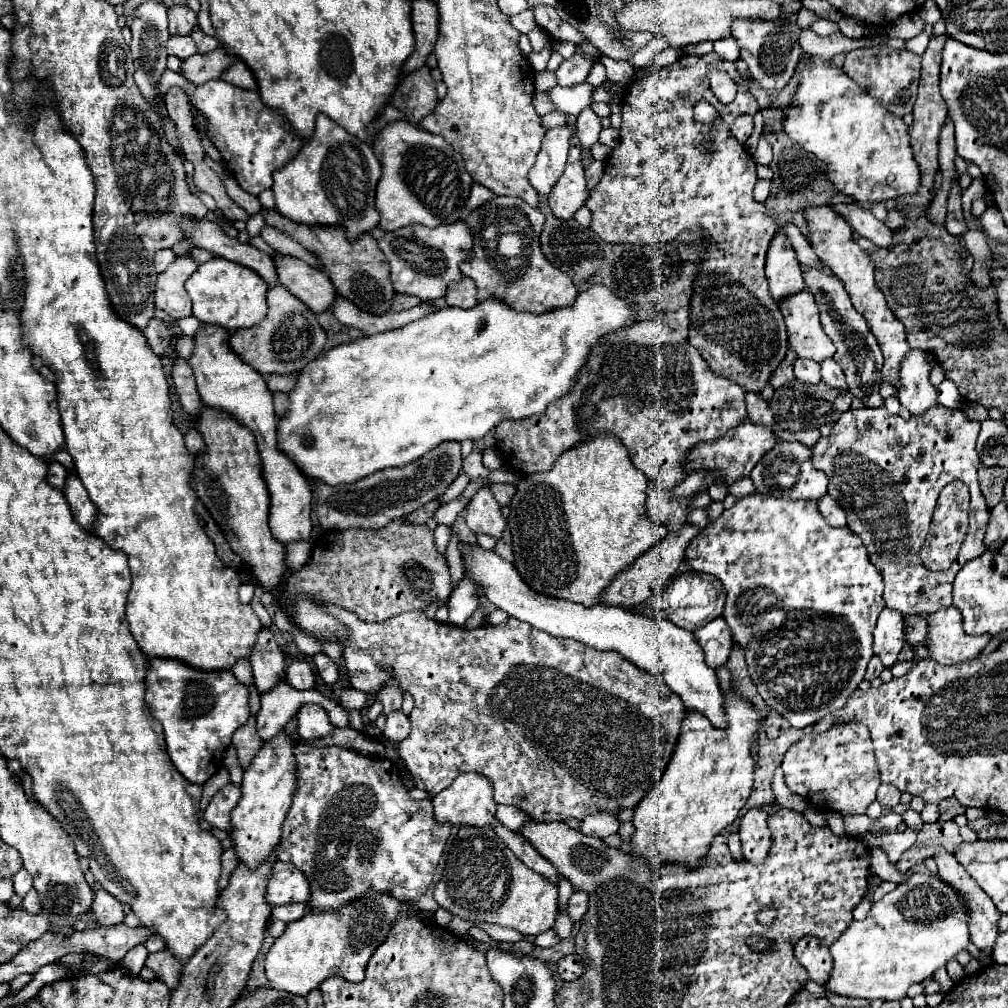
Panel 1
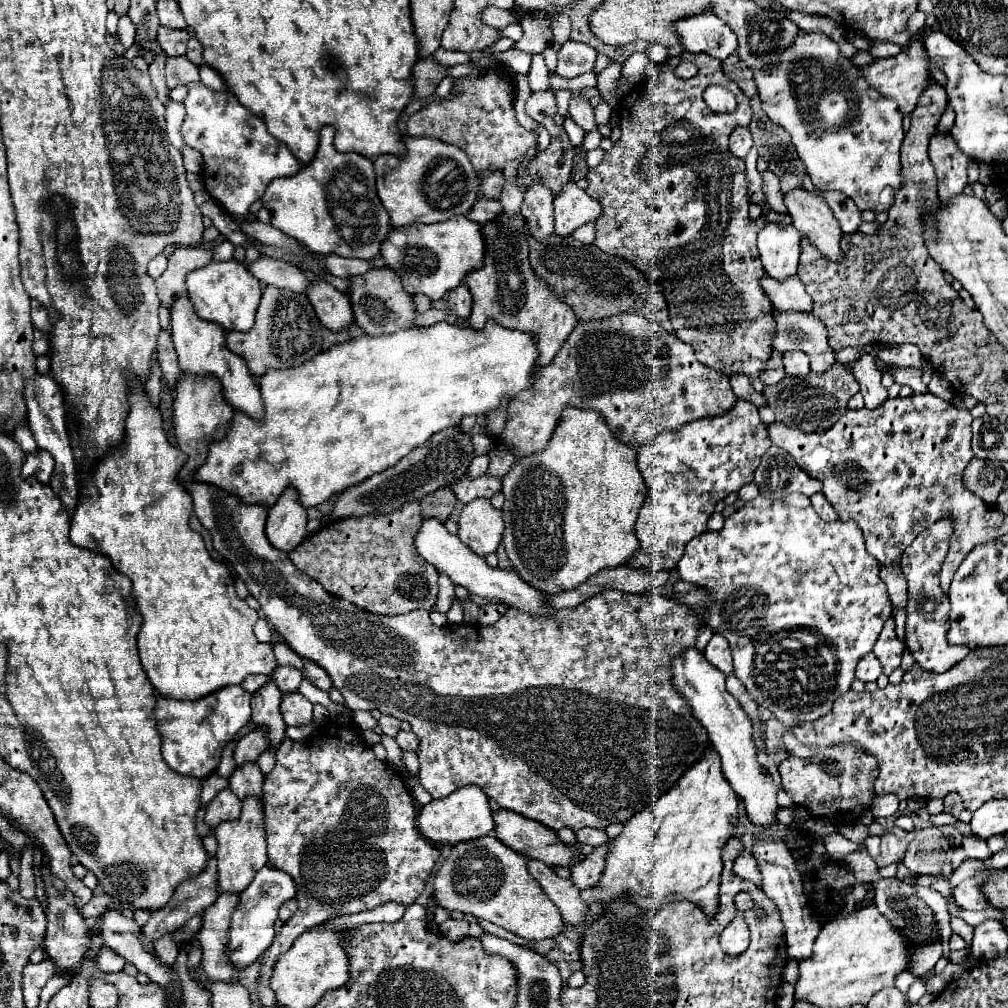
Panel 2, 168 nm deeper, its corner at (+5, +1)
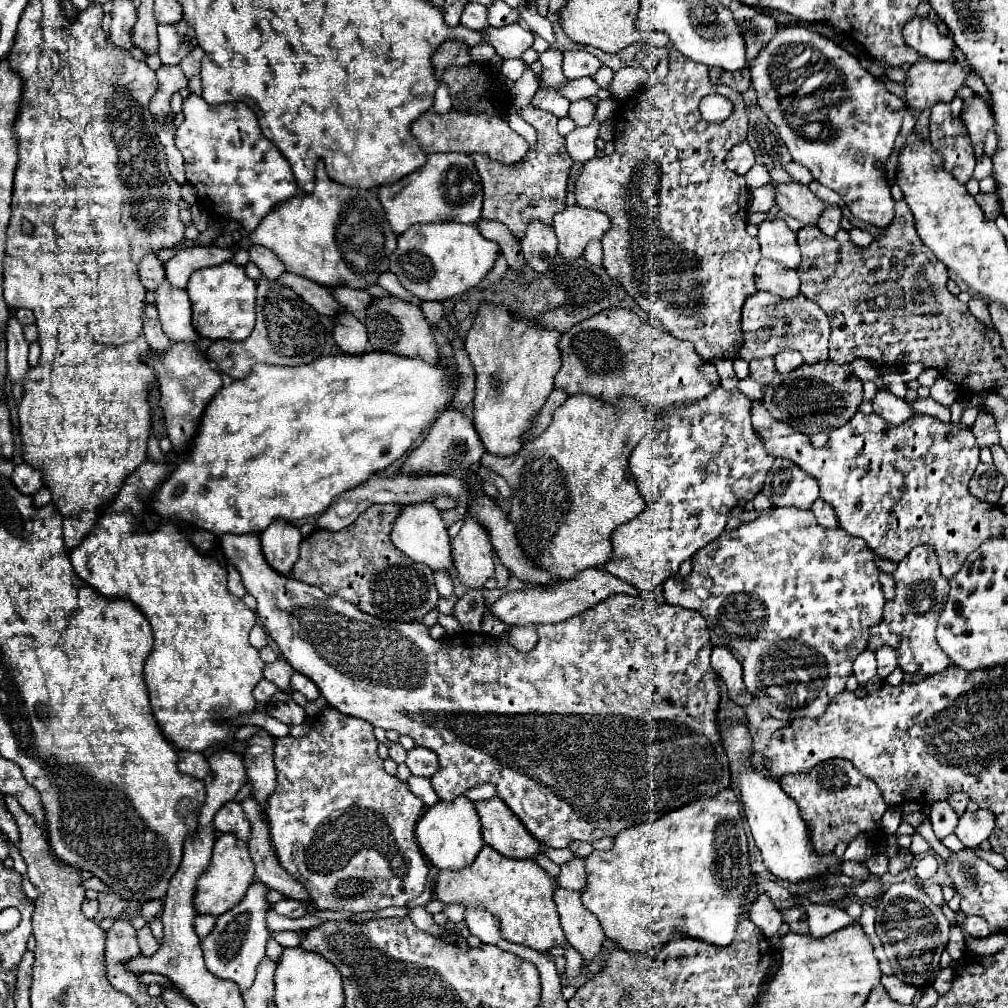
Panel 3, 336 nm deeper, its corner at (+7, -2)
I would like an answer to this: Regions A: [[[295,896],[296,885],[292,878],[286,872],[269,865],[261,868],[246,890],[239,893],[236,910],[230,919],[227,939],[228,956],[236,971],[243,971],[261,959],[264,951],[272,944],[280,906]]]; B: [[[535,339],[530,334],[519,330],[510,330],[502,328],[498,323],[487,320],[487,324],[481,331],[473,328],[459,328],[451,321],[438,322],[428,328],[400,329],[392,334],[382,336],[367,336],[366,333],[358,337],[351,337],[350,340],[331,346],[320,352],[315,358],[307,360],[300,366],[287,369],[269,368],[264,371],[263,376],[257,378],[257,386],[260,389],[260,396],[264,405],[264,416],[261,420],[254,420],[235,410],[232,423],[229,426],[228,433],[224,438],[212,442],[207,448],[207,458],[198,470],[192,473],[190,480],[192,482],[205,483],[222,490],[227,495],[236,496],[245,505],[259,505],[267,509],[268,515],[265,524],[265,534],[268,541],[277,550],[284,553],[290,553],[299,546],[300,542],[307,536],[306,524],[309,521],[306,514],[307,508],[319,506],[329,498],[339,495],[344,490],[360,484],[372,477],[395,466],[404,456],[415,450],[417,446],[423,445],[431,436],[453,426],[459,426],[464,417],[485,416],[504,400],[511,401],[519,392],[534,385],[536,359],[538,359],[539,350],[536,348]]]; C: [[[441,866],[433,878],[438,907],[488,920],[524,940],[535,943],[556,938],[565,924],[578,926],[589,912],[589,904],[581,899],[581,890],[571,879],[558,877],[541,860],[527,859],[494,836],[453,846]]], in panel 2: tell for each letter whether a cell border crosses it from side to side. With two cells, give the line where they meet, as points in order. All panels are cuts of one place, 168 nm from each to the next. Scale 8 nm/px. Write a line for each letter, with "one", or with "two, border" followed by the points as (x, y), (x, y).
A: one
B: two, border (306, 508), (297, 500), (297, 493), (292, 488), (288, 488), (267, 509)
C: two, border (527, 859), (526, 864), (529, 873), (559, 910), (565, 923)

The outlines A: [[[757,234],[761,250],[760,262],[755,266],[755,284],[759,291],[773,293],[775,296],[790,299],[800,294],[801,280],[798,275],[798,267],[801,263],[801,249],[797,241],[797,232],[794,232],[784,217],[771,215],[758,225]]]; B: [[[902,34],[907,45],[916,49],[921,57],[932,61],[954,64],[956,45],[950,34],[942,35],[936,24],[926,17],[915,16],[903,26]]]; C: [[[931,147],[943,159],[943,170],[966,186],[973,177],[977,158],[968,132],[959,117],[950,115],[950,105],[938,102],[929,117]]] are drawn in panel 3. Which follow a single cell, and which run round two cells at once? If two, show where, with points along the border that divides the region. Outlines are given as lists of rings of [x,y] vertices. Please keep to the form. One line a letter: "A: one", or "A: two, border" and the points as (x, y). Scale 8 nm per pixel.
A: two, border (761, 258), (765, 257), (776, 260), (787, 268), (794, 268), (796, 270)
B: one
C: one

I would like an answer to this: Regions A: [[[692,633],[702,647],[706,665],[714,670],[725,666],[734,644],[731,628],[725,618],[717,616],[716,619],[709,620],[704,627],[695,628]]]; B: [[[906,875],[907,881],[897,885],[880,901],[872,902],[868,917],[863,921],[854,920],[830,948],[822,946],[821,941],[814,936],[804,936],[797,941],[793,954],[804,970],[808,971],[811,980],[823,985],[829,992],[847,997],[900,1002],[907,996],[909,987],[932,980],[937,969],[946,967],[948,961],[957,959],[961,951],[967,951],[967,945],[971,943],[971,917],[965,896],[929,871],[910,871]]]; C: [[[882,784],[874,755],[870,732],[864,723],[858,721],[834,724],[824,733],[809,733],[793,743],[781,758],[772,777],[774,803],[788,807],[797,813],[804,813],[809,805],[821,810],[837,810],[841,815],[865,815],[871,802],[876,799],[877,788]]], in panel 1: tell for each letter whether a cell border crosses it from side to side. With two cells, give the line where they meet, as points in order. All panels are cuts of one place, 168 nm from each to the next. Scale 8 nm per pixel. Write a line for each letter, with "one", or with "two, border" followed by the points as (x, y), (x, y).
A: one
B: two, border (829, 948), (833, 966), (824, 986)
C: two, border (779, 765), (785, 784), (799, 794), (808, 805)

